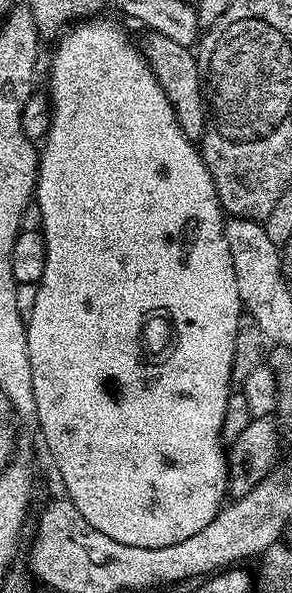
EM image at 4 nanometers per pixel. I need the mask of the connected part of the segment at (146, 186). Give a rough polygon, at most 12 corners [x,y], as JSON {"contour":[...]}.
{"contour":[[60,33],[35,424],[107,538],[227,496],[243,315],[201,149]]}

